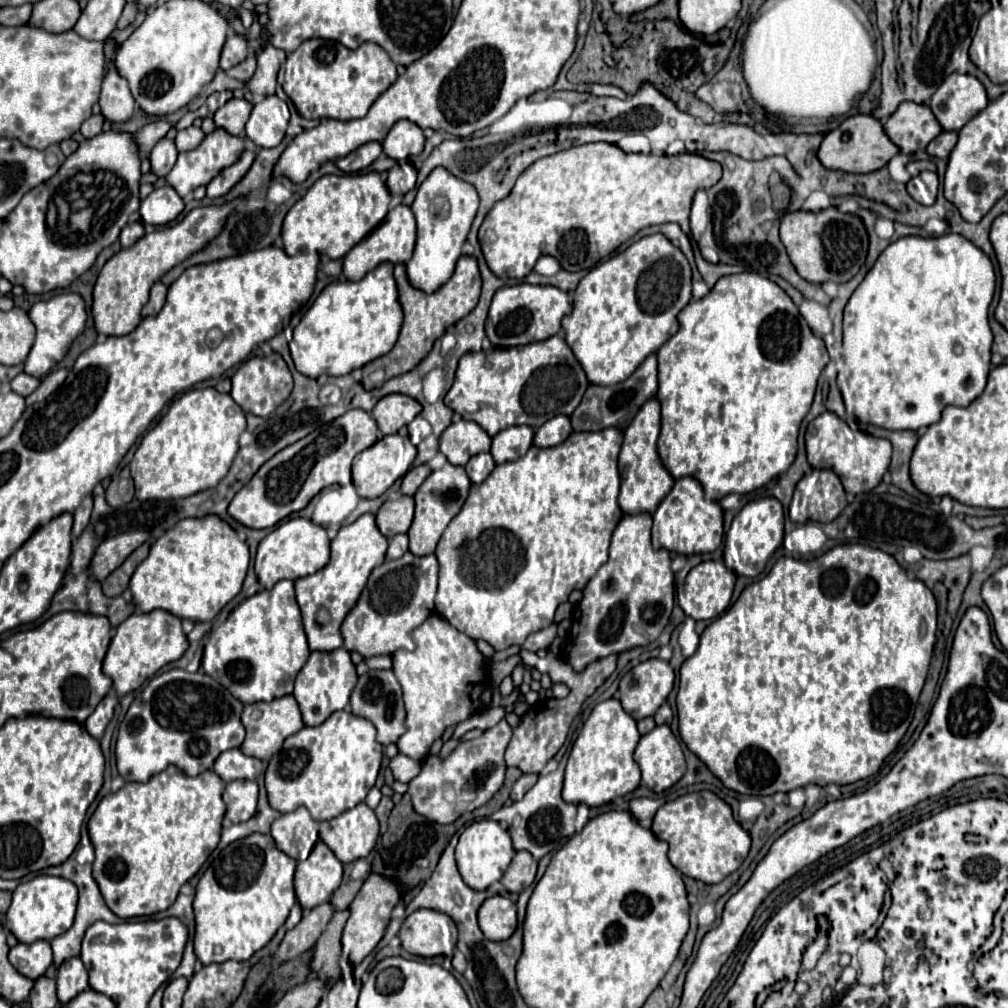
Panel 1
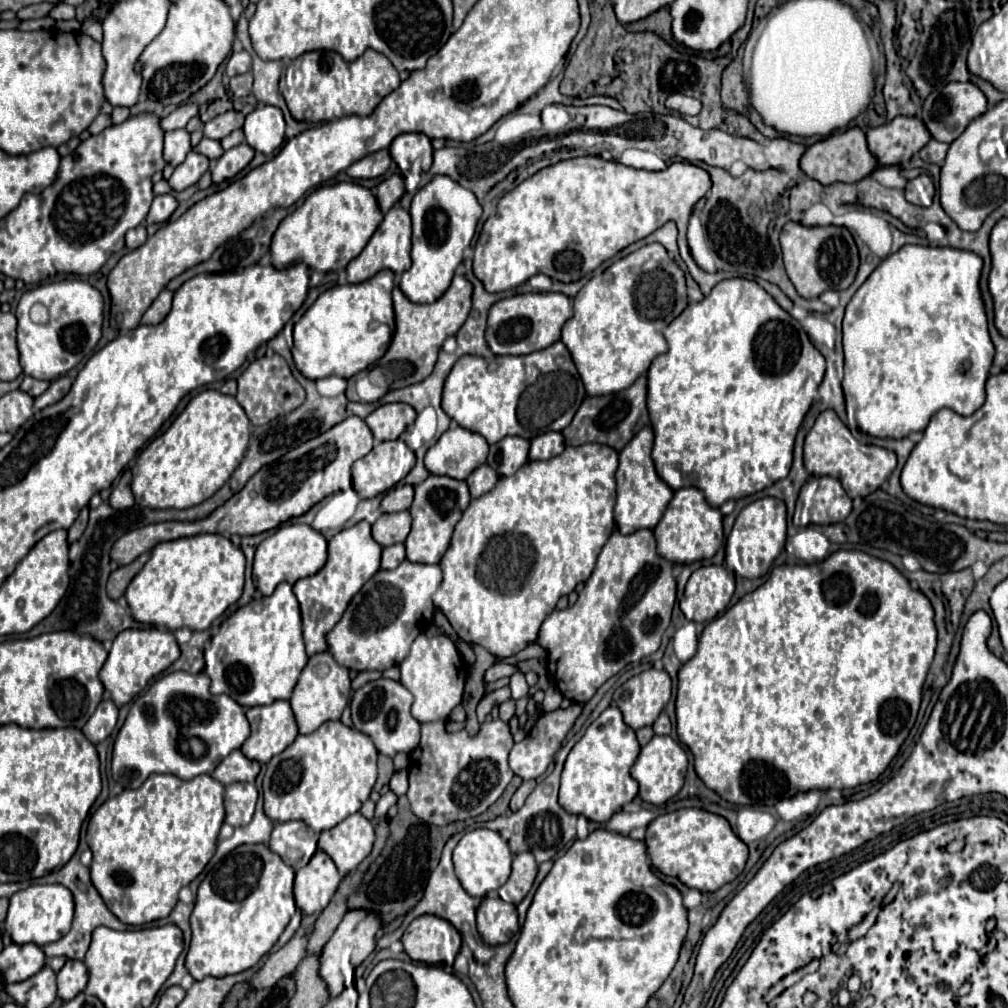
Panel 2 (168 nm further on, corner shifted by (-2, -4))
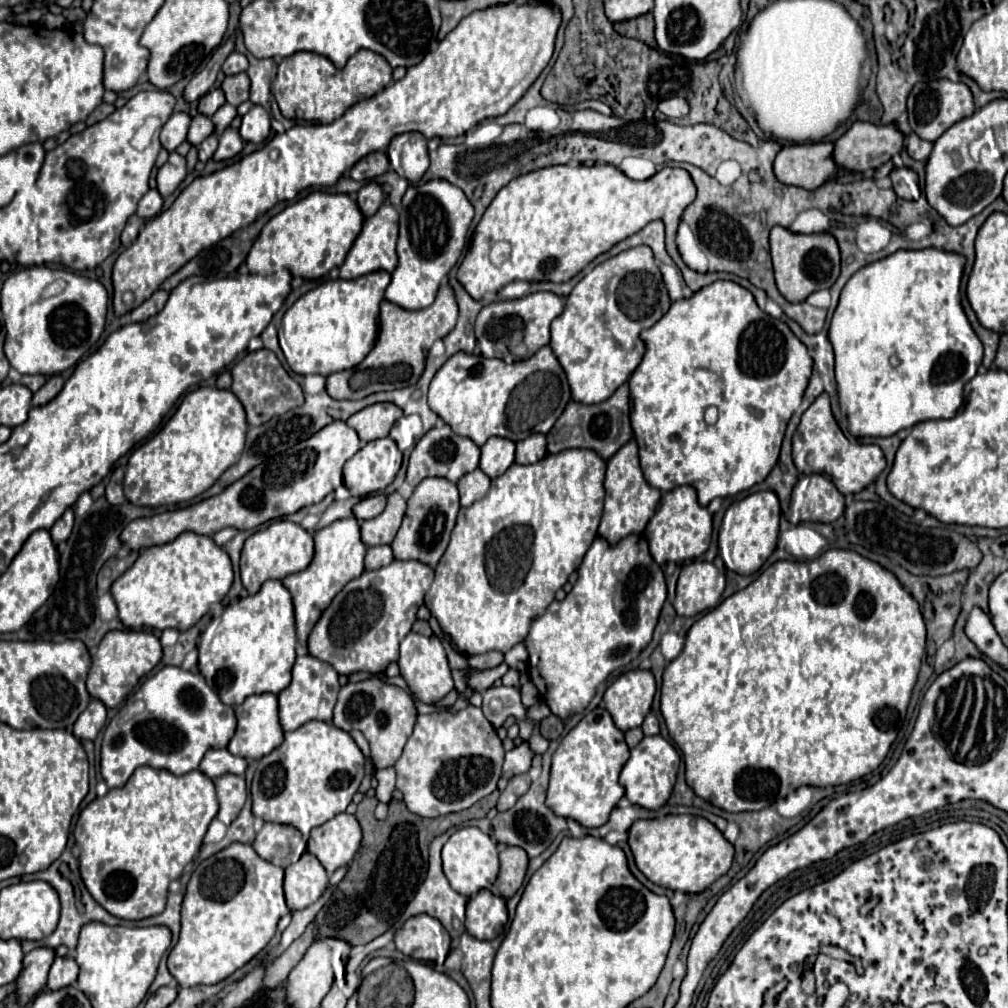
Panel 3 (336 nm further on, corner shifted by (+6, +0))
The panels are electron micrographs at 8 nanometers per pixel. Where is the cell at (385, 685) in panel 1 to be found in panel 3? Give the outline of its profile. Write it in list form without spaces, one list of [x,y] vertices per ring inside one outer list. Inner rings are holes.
[[[367,678],[361,682],[349,682],[341,688],[333,724],[345,732],[349,730],[361,730],[371,746],[371,756],[375,768],[387,768],[397,762],[397,758],[403,752],[403,746],[407,744],[413,726],[417,720],[417,708],[411,696],[399,688],[381,682],[379,678]]]

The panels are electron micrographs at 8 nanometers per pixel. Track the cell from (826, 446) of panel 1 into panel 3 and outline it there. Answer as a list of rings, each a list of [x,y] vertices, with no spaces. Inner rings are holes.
[[[821,394],[803,414],[801,424],[793,436],[793,462],[797,466],[797,470],[801,474],[823,474],[827,478],[831,478],[831,482],[837,486],[837,490],[841,494],[855,494],[861,492],[863,488],[867,488],[885,468],[885,456],[881,452],[879,446],[875,444],[851,444],[843,432],[839,430],[833,414],[831,414],[831,406],[829,406],[829,396]]]

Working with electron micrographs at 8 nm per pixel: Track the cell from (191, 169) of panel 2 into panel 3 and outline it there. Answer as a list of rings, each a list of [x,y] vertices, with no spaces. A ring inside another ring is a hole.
[[[171,152],[165,166],[161,166],[157,172],[157,188],[159,188],[161,196],[165,198],[171,192],[175,192],[179,188],[179,184],[185,180],[185,176],[187,176],[185,156]]]

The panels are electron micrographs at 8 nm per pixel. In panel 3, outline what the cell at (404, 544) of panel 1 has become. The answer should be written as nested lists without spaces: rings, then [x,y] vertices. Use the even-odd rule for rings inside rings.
[[[373,546],[367,550],[365,556],[365,570],[377,570],[383,568],[393,560],[393,550],[391,546]]]

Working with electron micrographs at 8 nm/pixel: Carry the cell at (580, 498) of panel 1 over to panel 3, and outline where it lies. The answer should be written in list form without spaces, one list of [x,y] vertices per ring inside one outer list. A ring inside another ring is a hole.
[[[569,448],[565,452],[547,454],[537,464],[527,464],[527,466],[511,464],[505,474],[501,474],[501,476],[491,480],[491,490],[489,490],[489,494],[485,498],[481,498],[481,500],[473,502],[471,506],[459,510],[457,524],[453,528],[449,546],[447,546],[445,554],[441,556],[439,564],[435,566],[435,580],[433,580],[431,588],[429,588],[429,592],[425,594],[425,606],[431,610],[431,614],[435,616],[439,626],[443,628],[443,632],[449,634],[455,640],[455,644],[459,646],[461,652],[465,652],[465,654],[485,654],[485,652],[491,652],[491,650],[499,650],[499,652],[505,654],[515,644],[523,642],[523,638],[529,632],[531,620],[541,616],[545,612],[545,608],[553,602],[555,592],[579,568],[585,552],[589,550],[589,544],[597,536],[597,528],[599,528],[599,520],[601,520],[601,512],[603,512],[603,498],[605,498],[605,488],[603,488],[605,468],[607,468],[607,462],[601,456],[597,456],[597,452],[593,452],[589,448]]]

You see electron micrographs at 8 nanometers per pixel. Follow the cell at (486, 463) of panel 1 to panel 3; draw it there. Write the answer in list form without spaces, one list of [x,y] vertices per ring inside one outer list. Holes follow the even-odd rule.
[[[477,468],[473,472],[467,472],[457,482],[457,488],[459,488],[459,494],[461,494],[461,506],[469,506],[475,500],[481,500],[489,492],[489,484],[491,484],[491,480],[483,470]]]

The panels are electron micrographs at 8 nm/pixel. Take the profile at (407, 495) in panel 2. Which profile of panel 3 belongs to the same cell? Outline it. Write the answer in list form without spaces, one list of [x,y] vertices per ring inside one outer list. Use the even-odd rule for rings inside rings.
[[[371,494],[371,496],[361,498],[361,502],[355,504],[353,512],[355,512],[355,516],[359,520],[369,520],[369,518],[379,516],[385,510],[385,504],[387,504],[387,496],[385,494]]]

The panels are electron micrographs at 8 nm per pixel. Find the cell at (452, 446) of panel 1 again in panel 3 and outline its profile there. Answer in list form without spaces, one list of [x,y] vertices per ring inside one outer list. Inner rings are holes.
[[[447,424],[445,426],[435,426],[431,428],[415,446],[409,458],[409,468],[407,468],[407,482],[411,486],[417,486],[423,478],[429,476],[441,476],[451,482],[457,482],[463,474],[475,470],[479,466],[479,446],[471,438],[463,438],[455,434]]]

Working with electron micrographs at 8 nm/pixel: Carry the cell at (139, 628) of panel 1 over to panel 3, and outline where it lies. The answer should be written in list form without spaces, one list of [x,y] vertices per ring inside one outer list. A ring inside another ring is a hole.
[[[111,630],[99,644],[97,654],[93,656],[87,690],[93,698],[99,698],[107,708],[119,706],[127,694],[139,684],[139,680],[149,674],[163,658],[163,646],[157,636],[145,630]]]

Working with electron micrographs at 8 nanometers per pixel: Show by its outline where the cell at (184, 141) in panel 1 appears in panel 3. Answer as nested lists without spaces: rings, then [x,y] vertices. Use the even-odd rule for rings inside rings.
[[[211,134],[209,138],[205,138],[199,146],[197,146],[197,152],[199,152],[199,160],[201,162],[207,162],[211,160],[213,152],[217,150],[217,134]]]

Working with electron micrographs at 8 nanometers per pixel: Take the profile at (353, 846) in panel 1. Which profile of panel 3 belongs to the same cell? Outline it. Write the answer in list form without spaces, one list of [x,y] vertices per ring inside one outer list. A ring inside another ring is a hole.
[[[343,812],[311,830],[307,850],[319,858],[327,874],[353,860],[361,846],[361,826],[355,816]]]

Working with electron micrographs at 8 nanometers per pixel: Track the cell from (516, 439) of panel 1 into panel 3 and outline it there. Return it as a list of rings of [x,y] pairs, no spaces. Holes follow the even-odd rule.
[[[493,436],[481,446],[481,462],[479,468],[489,476],[501,476],[515,462],[515,442]]]

